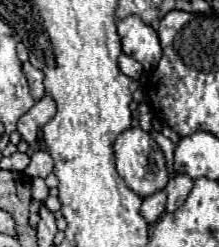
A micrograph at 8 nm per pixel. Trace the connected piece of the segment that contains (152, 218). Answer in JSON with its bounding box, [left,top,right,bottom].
[141,191,165,223]

